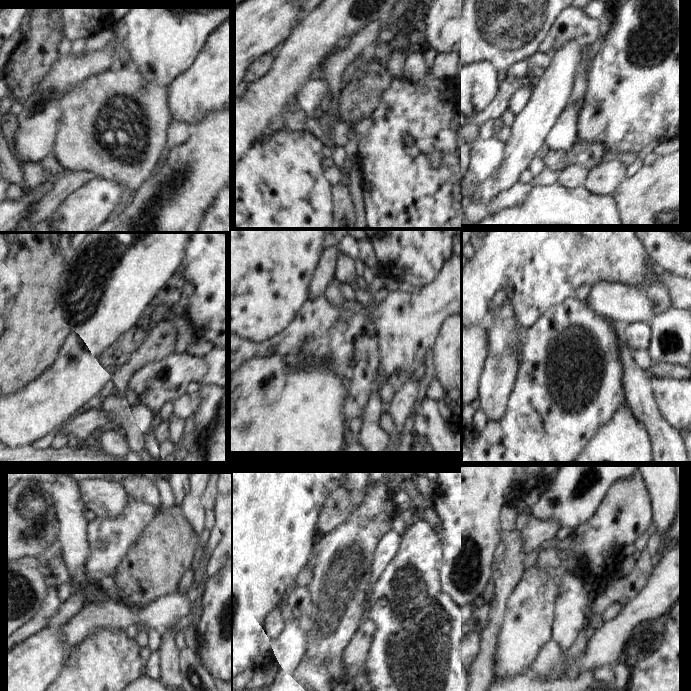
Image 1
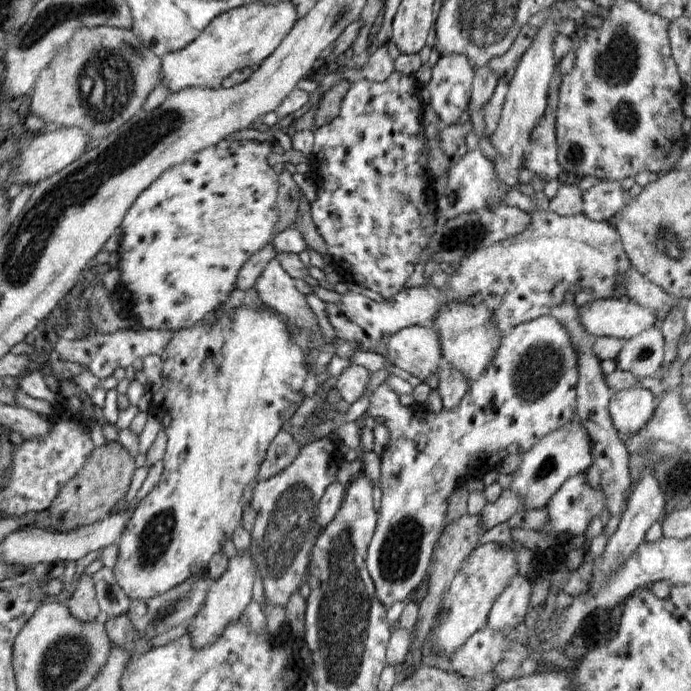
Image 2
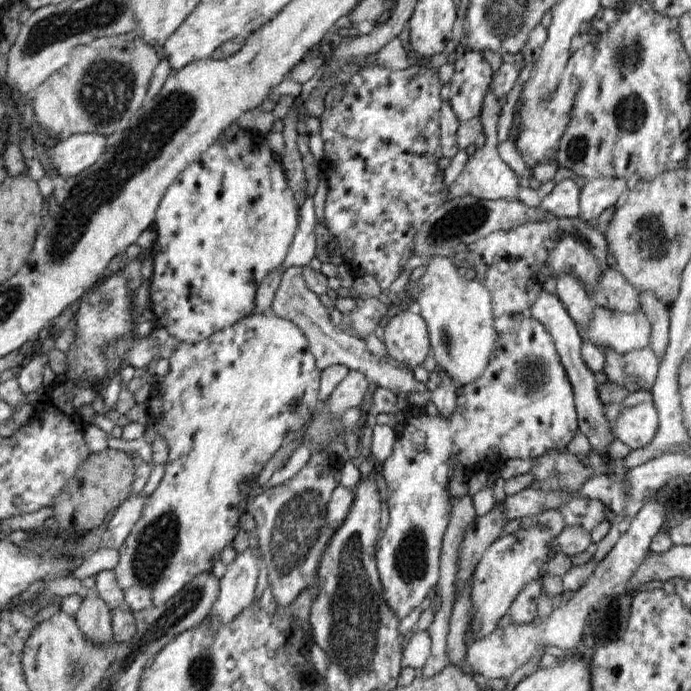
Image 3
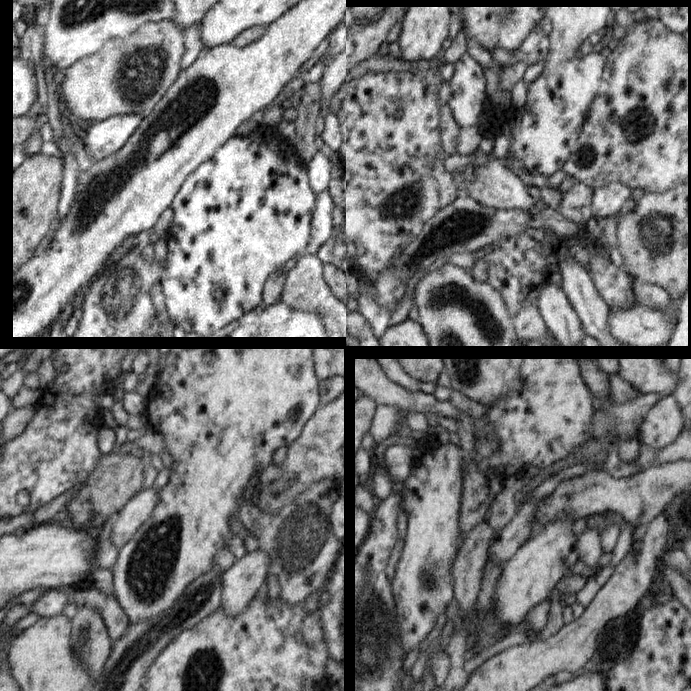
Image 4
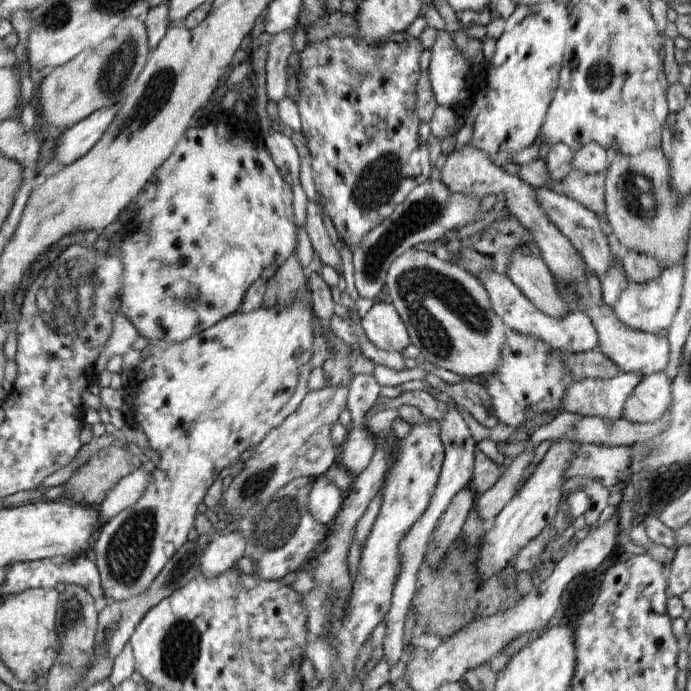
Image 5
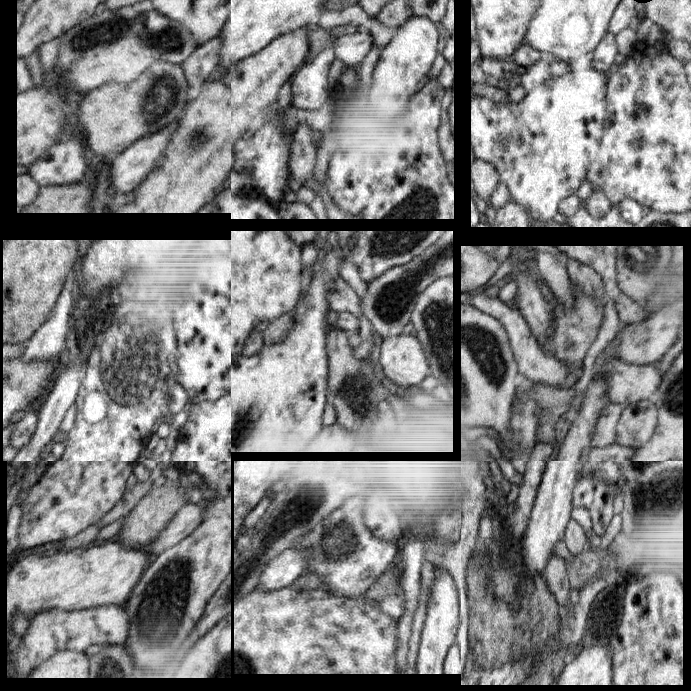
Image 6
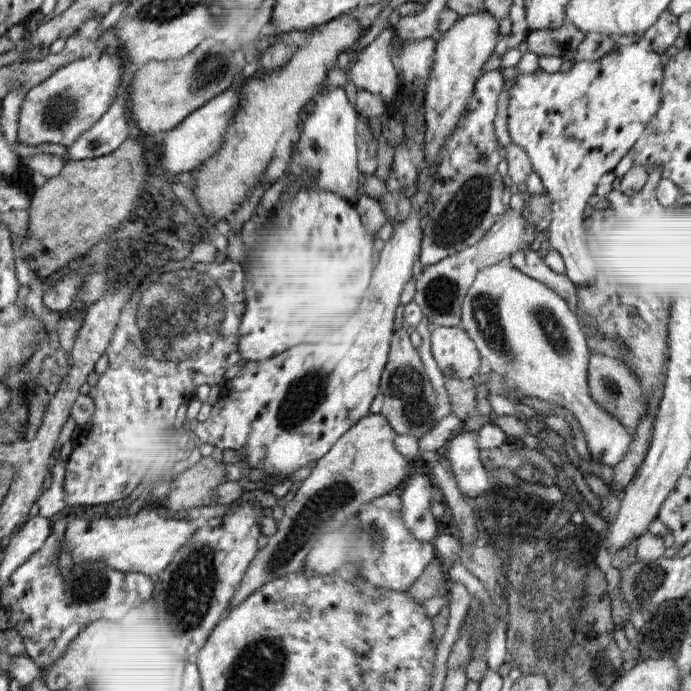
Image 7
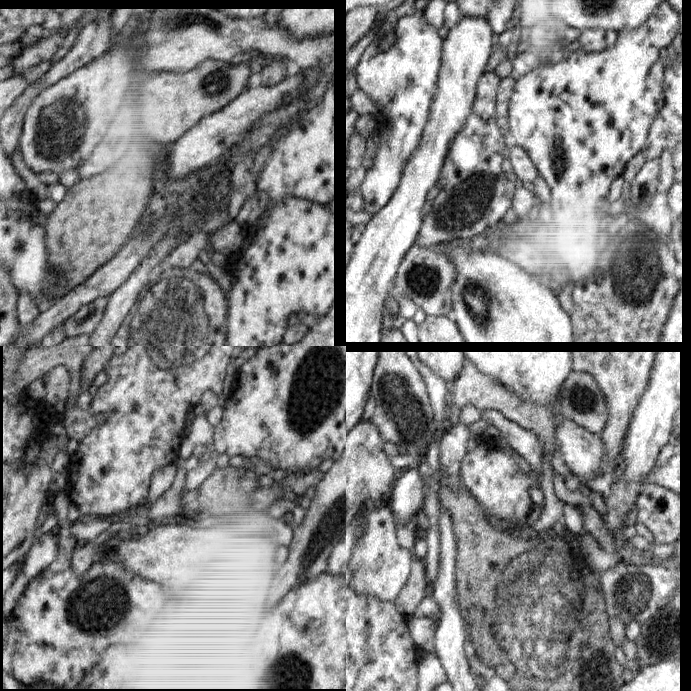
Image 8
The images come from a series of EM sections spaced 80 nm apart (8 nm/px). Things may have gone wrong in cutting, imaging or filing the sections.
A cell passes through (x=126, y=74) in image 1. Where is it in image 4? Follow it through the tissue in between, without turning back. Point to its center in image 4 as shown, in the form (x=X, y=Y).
(x=128, y=75)

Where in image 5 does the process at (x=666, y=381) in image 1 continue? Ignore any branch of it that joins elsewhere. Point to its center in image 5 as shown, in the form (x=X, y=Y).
(x=651, y=399)

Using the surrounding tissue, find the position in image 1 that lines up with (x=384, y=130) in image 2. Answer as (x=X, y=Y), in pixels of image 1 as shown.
(x=428, y=125)

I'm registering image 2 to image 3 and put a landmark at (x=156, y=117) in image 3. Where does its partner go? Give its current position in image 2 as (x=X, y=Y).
(x=160, y=123)

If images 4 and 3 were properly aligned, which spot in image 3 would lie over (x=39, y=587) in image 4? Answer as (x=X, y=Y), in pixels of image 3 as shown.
(x=45, y=587)

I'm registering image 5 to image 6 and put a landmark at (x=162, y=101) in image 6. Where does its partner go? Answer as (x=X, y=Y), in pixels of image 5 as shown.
(x=135, y=57)

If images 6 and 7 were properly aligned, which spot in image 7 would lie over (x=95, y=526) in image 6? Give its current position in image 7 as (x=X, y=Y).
(x=127, y=496)

